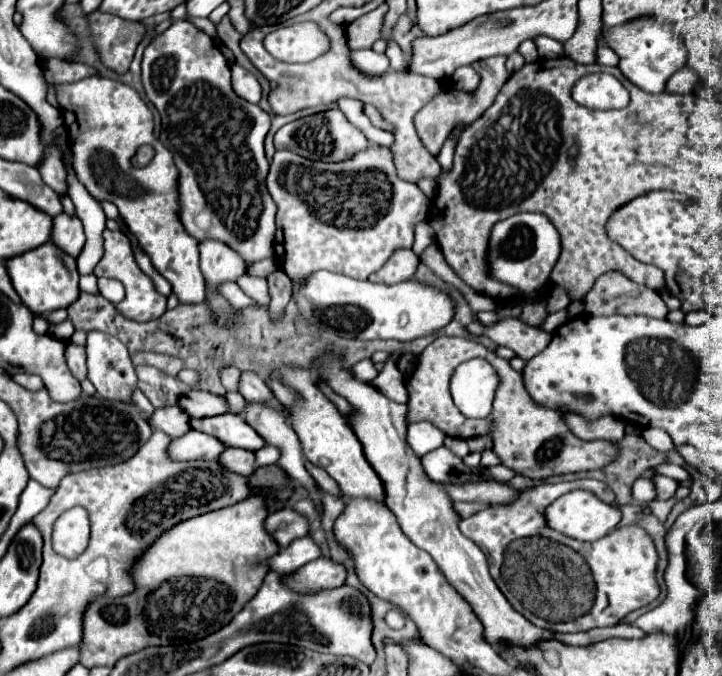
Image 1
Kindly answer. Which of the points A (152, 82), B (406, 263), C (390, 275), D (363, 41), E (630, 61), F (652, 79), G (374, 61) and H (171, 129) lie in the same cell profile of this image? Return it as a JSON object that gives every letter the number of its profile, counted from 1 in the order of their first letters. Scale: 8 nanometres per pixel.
{"A":1,"B":2,"C":2,"D":3,"E":4,"F":4,"G":5,"H":1}

